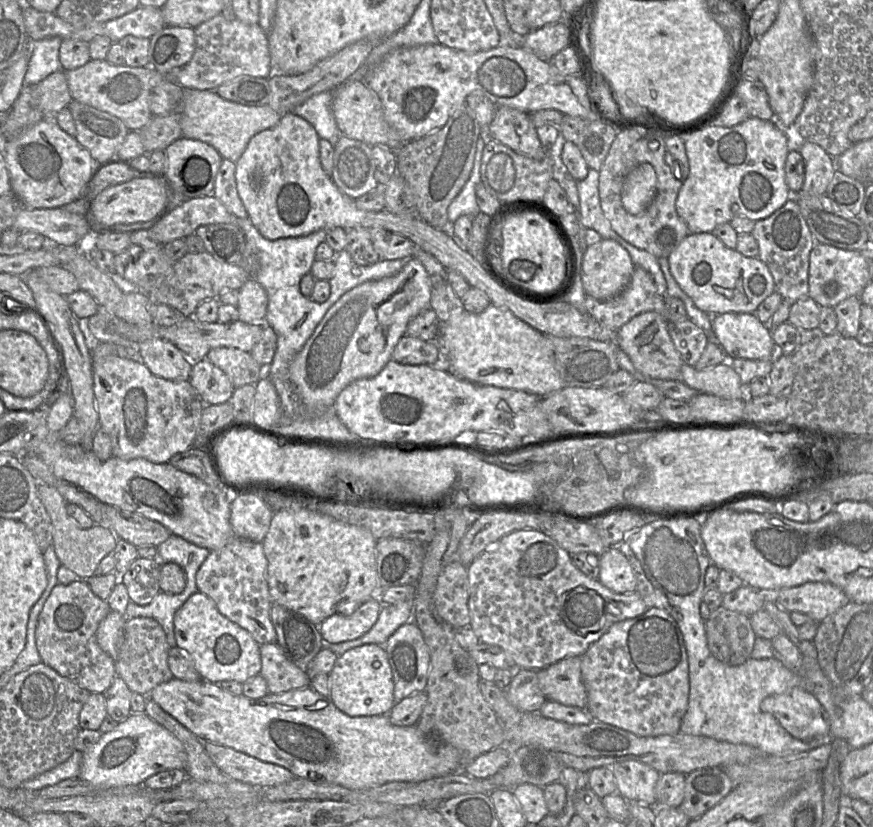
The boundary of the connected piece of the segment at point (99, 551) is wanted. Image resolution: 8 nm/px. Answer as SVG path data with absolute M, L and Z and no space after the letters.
M39 483L38 495L45 506L53 525L53 542L55 553L61 565L72 570L80 579L88 579L96 574L101 560L108 554L112 554L118 538L112 530L95 524L91 528L83 529L67 513L67 502L58 492L50 485Z

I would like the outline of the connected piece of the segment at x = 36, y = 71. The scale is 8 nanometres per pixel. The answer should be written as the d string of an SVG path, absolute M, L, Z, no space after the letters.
M54 36L34 42L34 50L24 77L25 86L36 85L50 74L61 70L59 50L62 40Z

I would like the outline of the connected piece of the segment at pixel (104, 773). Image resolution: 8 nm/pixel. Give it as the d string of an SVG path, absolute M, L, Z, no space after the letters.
M145 712L131 713L99 741L83 752L79 777L98 789L143 785L144 781L164 770L183 769L186 753L182 743Z

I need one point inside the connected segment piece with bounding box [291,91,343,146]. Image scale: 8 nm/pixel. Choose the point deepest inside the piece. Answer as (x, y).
(317, 110)

